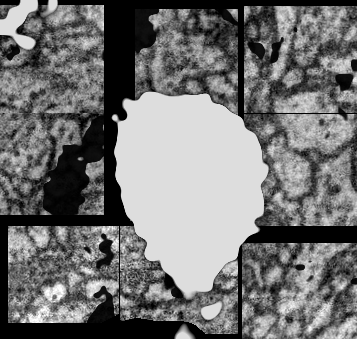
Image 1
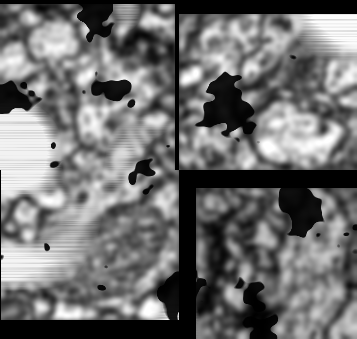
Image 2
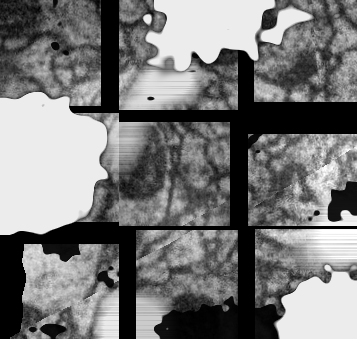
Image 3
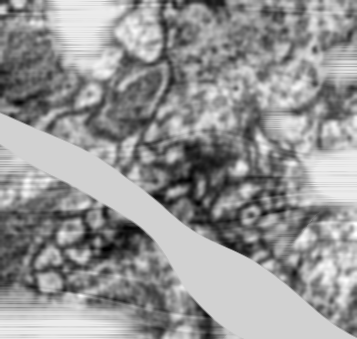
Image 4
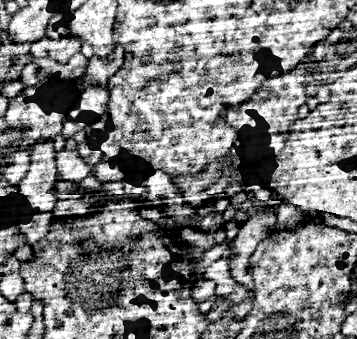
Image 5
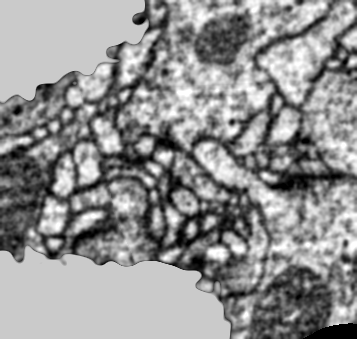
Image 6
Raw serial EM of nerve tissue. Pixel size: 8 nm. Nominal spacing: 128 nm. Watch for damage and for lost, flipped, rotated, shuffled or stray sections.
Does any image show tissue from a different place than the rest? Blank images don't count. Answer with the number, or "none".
3

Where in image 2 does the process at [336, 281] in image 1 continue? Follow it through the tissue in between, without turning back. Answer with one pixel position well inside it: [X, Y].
[355, 273]

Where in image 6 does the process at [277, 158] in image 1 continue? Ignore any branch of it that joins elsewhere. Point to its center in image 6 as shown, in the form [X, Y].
[293, 64]

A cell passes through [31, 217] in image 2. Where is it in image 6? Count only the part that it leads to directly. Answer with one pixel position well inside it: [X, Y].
[88, 156]

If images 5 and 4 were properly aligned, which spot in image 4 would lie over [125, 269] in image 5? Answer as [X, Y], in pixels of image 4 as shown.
[144, 325]

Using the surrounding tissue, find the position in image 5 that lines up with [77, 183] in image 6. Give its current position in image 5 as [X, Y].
[27, 171]

